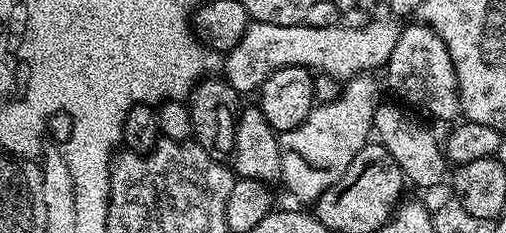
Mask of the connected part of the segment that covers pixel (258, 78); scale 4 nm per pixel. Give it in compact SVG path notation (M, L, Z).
M252 21L247 27L245 36L233 49L226 51L221 62L221 74L227 83L240 95L247 96L247 93L258 91L263 85L263 81L273 72L281 68L290 66L305 66L312 72L328 74L340 80L356 78L358 74L375 72L375 69L386 67L393 52L394 45L397 44L400 35L400 27L390 26L387 22L371 22L368 26L330 26L329 28L313 28L306 24L298 26L282 26L281 24L269 24L268 22Z

